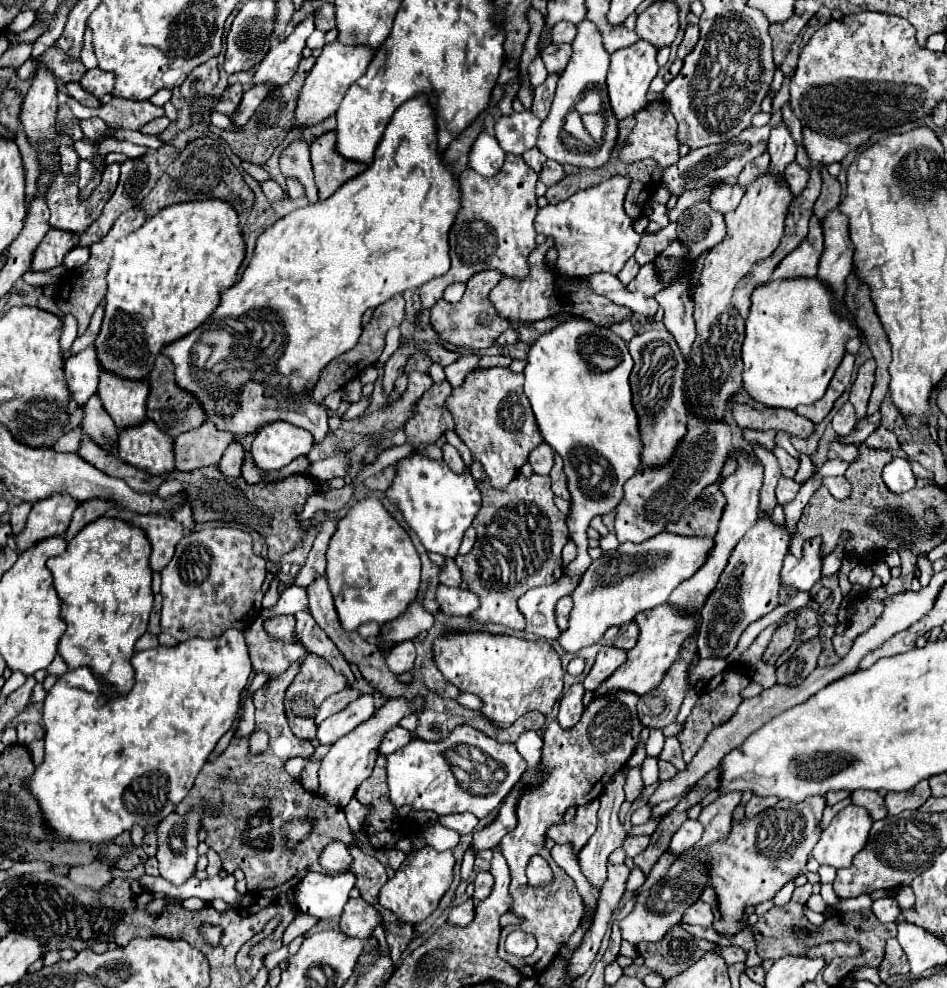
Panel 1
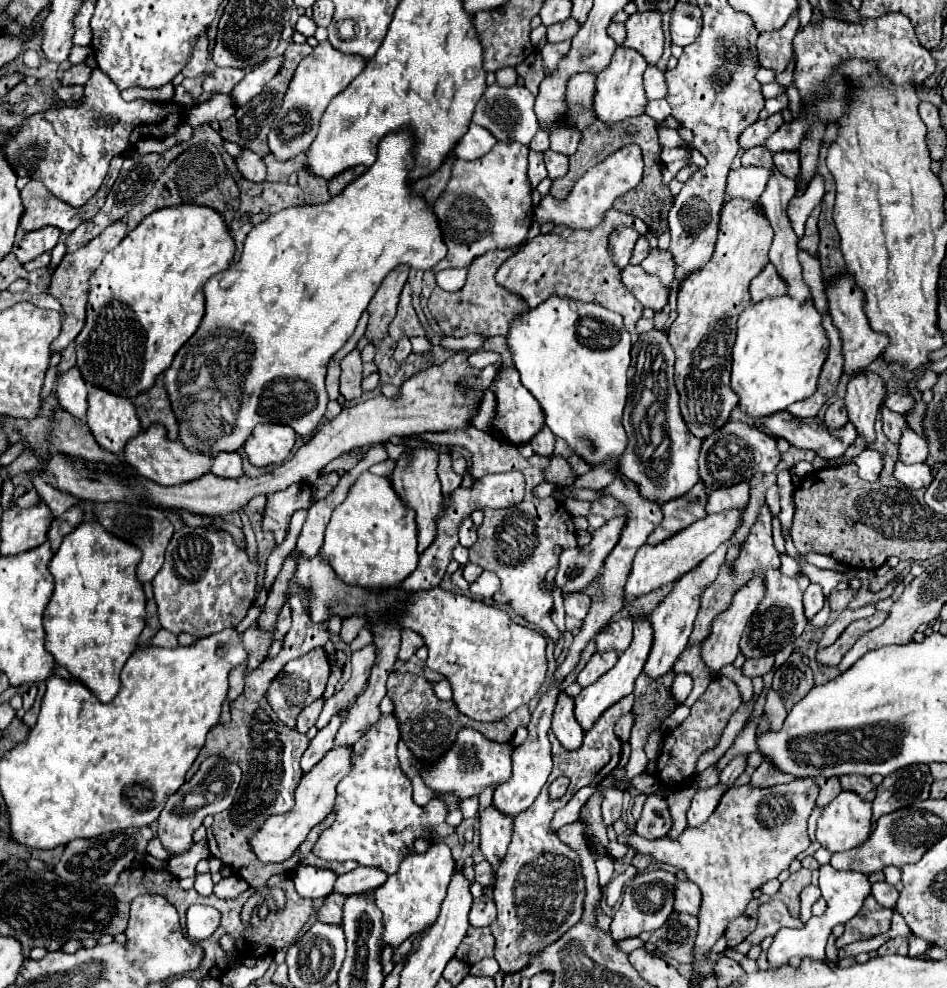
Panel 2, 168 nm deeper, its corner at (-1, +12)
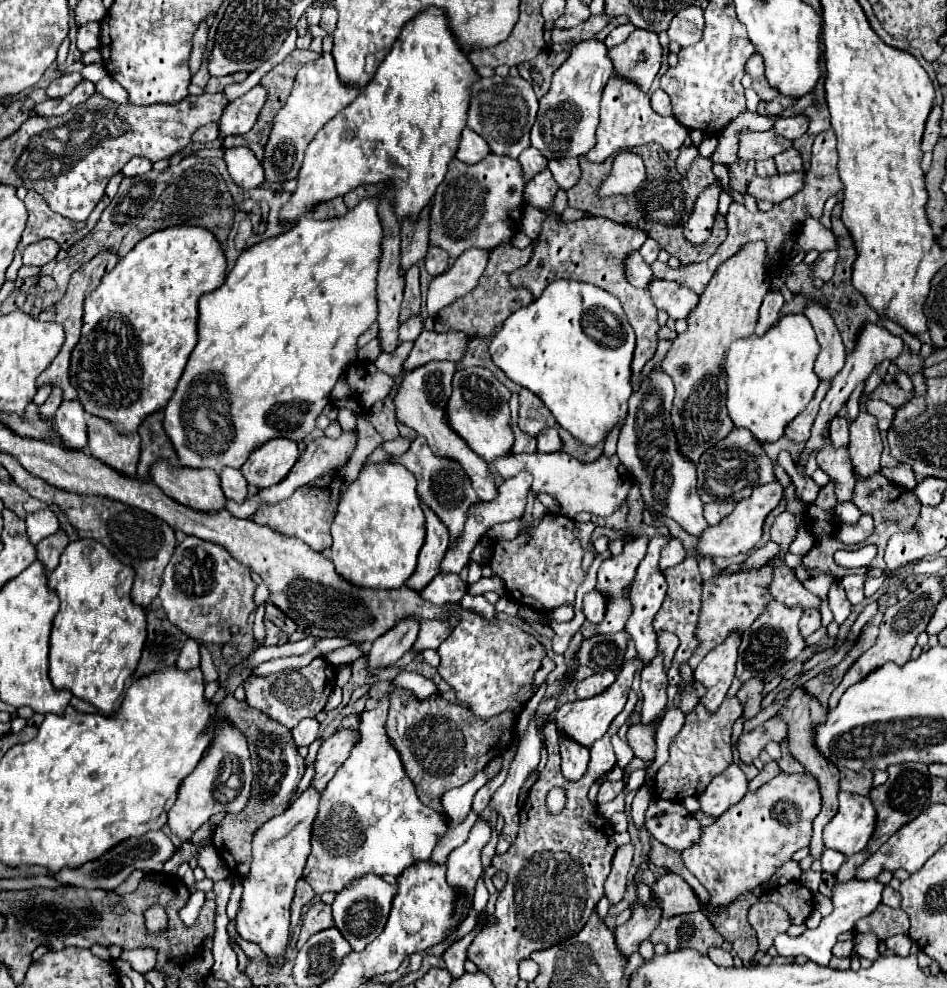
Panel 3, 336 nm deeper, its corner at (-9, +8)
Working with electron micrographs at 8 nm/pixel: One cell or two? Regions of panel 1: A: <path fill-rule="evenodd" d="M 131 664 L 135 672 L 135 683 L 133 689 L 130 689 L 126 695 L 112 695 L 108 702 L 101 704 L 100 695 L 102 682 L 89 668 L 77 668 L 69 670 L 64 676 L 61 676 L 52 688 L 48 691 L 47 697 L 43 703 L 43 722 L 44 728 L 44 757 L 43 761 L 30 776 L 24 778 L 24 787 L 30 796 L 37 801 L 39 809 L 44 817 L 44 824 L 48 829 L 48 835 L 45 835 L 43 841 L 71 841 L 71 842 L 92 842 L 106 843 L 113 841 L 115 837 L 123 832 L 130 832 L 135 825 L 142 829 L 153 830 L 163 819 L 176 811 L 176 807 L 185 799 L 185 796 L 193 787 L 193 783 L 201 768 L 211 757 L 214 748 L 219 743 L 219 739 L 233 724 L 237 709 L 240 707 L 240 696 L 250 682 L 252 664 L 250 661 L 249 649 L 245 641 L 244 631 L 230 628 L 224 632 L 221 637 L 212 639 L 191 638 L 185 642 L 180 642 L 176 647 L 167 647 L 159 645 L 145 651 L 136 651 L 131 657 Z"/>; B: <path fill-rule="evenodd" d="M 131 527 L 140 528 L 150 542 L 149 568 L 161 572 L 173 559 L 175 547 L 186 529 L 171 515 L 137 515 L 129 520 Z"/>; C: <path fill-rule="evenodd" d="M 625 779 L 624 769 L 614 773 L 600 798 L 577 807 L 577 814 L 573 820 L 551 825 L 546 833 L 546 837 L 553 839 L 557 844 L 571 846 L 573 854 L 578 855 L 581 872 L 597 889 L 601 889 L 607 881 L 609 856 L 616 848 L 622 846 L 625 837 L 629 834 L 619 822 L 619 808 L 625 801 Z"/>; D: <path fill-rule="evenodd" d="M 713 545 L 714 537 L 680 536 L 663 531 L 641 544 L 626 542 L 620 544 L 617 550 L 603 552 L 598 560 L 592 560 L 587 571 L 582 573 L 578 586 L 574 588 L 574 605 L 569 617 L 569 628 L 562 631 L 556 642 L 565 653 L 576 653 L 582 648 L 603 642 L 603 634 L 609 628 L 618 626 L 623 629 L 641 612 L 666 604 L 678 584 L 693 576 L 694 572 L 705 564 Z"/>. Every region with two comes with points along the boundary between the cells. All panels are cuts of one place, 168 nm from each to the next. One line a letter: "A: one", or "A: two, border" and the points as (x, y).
A: one
B: one
C: two, border (598, 798), (599, 807), (596, 812), (596, 828), (578, 854)
D: one

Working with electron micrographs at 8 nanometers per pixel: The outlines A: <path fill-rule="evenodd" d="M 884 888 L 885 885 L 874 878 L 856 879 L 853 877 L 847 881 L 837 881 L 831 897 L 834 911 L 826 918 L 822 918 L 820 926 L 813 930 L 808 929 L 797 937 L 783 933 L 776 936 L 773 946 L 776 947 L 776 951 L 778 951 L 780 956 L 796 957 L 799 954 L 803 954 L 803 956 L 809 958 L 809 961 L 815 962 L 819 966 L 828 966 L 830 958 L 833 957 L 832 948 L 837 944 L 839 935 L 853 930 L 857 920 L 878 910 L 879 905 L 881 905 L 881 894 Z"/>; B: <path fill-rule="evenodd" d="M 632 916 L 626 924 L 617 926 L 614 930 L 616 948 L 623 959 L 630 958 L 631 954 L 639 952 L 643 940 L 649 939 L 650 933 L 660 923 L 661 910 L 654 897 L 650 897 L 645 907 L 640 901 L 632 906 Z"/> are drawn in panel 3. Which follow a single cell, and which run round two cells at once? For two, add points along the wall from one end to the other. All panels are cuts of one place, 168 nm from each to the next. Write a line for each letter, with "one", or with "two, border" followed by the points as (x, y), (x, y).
A: one
B: one

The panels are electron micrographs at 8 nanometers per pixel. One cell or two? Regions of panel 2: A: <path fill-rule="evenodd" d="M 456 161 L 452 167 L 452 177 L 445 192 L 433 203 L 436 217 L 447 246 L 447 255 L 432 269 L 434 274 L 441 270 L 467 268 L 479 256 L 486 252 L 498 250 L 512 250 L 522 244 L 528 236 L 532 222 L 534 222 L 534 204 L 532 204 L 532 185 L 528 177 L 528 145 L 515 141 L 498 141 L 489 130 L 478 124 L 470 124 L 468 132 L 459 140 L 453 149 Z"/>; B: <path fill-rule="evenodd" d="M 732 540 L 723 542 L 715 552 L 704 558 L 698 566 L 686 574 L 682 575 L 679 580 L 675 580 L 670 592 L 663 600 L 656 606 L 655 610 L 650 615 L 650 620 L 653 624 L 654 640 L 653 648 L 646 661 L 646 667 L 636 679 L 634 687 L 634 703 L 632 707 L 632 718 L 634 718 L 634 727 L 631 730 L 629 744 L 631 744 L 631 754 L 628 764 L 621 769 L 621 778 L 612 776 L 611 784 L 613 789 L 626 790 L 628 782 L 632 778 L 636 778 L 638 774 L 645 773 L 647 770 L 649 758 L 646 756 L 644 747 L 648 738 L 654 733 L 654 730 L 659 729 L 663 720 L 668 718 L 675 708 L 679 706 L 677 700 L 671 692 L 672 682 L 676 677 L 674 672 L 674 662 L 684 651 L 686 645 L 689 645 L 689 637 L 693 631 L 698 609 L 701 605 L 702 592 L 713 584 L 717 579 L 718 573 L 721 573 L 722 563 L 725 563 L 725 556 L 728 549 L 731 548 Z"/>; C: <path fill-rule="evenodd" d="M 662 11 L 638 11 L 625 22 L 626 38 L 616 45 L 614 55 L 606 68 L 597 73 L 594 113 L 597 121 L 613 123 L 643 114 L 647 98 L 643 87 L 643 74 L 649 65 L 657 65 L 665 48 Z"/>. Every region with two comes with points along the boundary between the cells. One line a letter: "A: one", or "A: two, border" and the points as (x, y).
A: two, border (499, 141), (477, 159), (457, 159)
B: two, border (672, 669), (658, 677), (652, 677), (643, 673)
C: two, border (622, 45), (633, 47), (645, 58), (648, 65)

